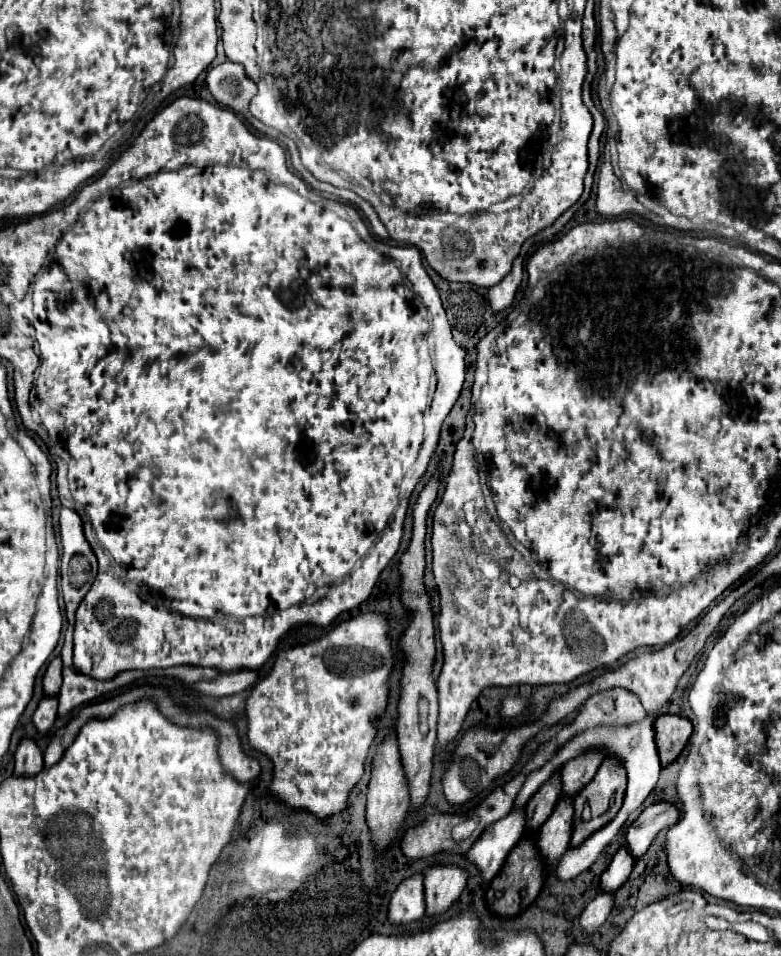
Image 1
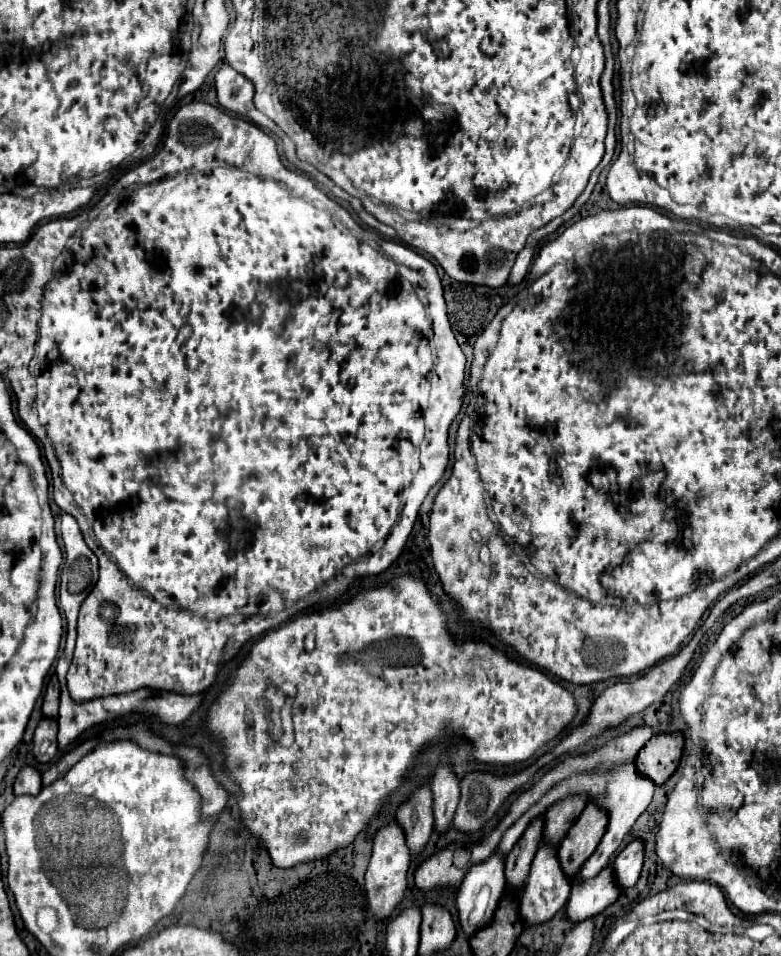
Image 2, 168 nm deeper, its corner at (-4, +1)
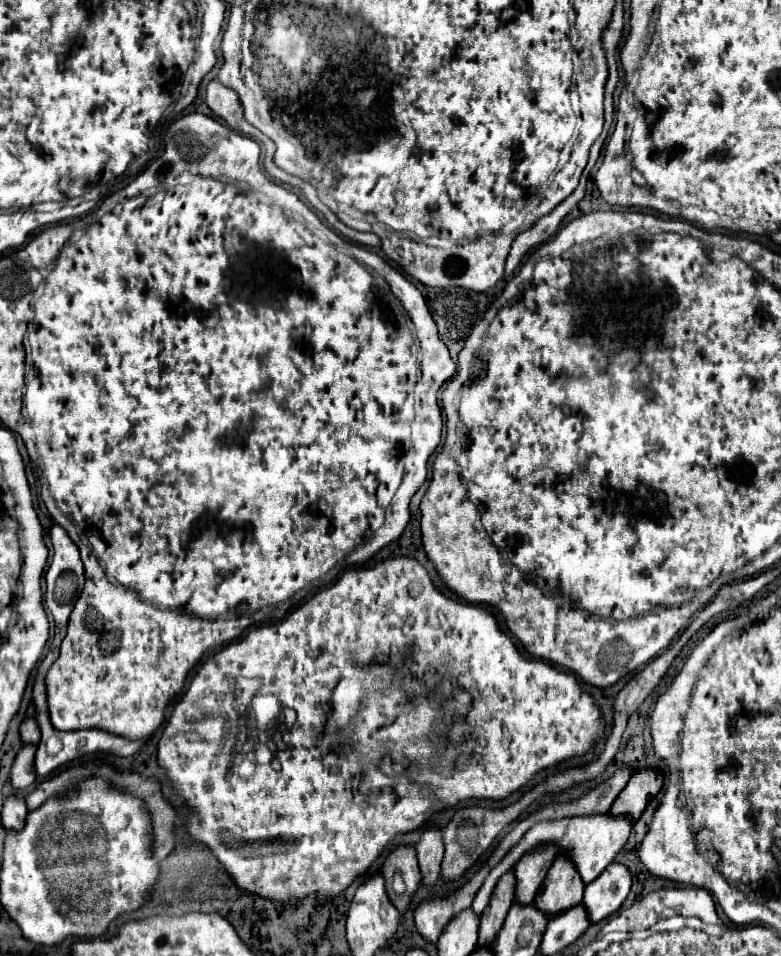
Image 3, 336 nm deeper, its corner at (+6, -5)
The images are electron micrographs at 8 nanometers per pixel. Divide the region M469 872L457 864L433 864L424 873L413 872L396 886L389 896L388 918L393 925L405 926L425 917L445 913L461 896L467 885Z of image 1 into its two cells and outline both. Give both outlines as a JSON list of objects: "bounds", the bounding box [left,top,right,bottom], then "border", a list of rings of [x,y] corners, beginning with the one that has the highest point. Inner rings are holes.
[{"bounds":[424,864,469,917],"border":[[[433,864],[424,870],[426,917],[445,913],[461,896],[469,872],[457,864]]]},{"bounds":[388,872,426,926],"border":[[[413,872],[389,896],[388,918],[393,925],[405,926],[426,917],[424,873]]]}]

